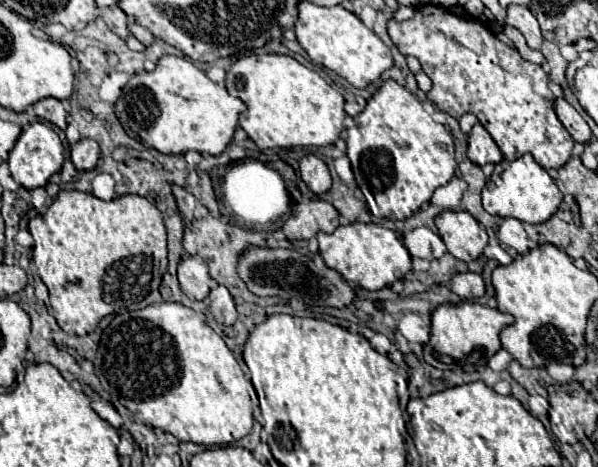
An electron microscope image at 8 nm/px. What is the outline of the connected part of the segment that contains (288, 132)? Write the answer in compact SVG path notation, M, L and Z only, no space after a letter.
M250 55L238 59L226 79L226 89L232 97L238 97L246 103L246 111L240 115L240 127L248 133L248 137L258 145L258 149L272 147L326 147L334 145L344 129L344 97L332 89L314 69L304 67L296 59L288 55Z

